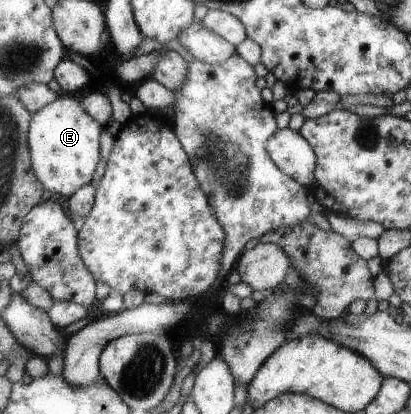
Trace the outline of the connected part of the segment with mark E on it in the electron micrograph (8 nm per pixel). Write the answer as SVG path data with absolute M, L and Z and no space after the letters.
M60 93L48 106L33 113L29 147L34 170L52 196L67 201L79 188L92 182L101 157L101 136L106 130L81 101L81 94Z

